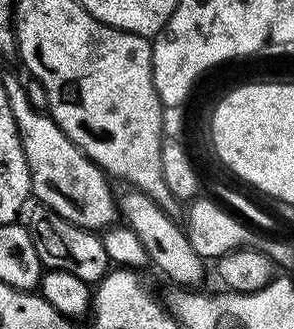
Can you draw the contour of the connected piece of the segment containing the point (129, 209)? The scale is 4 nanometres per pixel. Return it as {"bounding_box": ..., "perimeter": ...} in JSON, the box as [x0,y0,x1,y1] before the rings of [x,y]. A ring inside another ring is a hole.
{"bounding_box":[117,188,206,288],"perimeter":[[[125,188],[125,191],[120,191],[117,198],[117,209],[120,217],[123,219],[124,225],[131,228],[131,232],[135,232],[135,236],[139,236],[139,241],[143,243],[143,248],[147,248],[147,256],[150,263],[155,267],[158,266],[167,277],[170,278],[170,283],[176,284],[181,288],[197,288],[201,282],[201,277],[205,274],[206,263],[203,261],[200,253],[193,249],[188,233],[176,221],[174,215],[168,214],[155,200],[151,200],[151,196],[147,196],[141,190]]]}

